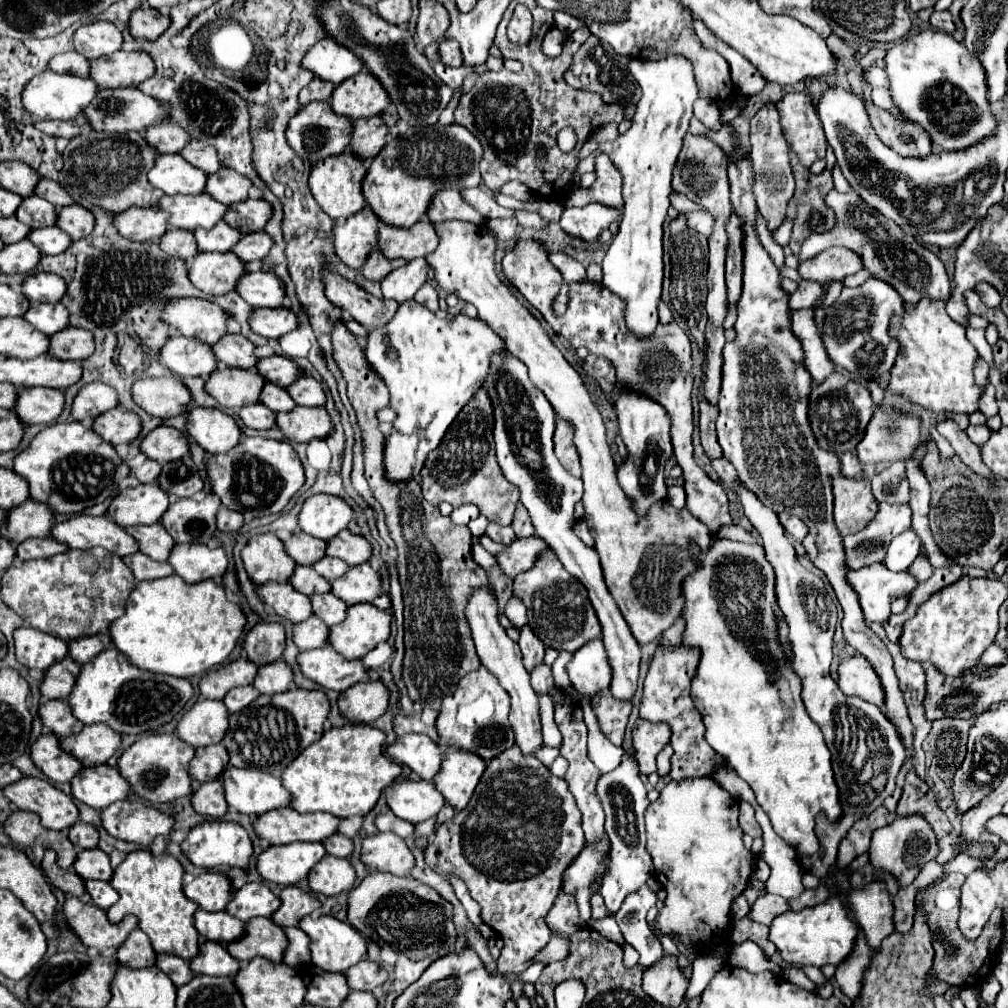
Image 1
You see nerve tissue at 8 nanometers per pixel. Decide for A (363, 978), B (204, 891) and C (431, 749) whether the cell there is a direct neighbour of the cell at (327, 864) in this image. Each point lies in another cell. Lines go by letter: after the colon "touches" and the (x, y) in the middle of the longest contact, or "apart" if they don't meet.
A: apart
B: apart
C: apart

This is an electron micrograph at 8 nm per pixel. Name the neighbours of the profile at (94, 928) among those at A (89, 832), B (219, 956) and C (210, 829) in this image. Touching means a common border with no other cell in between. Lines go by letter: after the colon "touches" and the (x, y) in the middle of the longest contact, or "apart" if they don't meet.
A: apart
B: apart
C: apart

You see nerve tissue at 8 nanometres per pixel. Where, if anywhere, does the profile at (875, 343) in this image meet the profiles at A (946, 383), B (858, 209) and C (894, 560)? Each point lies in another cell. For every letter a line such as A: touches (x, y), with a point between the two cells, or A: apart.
A: touches (894, 338)
B: touches (893, 288)
C: apart

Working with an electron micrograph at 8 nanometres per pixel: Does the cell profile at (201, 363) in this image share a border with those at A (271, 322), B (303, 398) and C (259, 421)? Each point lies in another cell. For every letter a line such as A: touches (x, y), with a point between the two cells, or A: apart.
A: apart
B: apart
C: apart

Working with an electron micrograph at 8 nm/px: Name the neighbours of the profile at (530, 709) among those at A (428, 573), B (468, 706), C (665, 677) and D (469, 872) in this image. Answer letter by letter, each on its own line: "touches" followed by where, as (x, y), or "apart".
A: touches (469, 625)
B: touches (509, 699)
C: apart
D: touches (521, 750)

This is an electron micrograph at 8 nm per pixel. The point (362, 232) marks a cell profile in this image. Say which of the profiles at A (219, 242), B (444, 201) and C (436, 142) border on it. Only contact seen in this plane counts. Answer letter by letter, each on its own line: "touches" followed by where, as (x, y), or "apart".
A: apart
B: apart
C: touches (374, 213)

